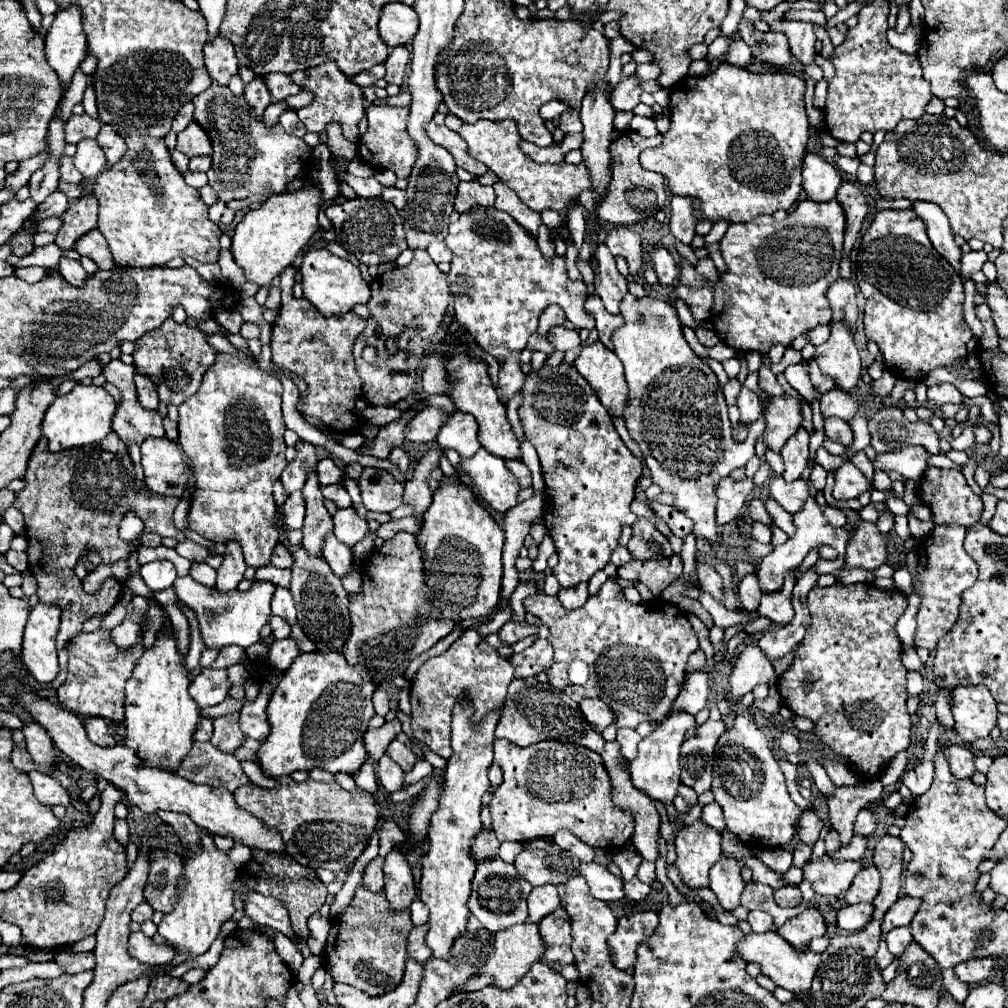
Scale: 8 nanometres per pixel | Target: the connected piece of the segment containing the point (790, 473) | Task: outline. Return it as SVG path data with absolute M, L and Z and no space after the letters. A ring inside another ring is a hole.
M798 428L798 432L786 442L786 446L782 448L782 460L784 460L784 480L798 480L800 474L804 472L804 468L808 466L808 440L810 440L810 432L806 428Z

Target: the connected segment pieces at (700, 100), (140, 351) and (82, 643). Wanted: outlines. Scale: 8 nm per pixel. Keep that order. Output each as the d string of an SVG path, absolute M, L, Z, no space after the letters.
M720 64L718 70L706 74L706 76L692 76L692 84L688 80L682 80L680 84L670 88L670 130L664 134L664 142L658 148L648 148L640 154L640 164L644 170L658 172L666 178L666 184L672 194L678 196L696 196L700 200L698 206L698 218L708 220L730 220L730 222L746 222L754 220L762 214L774 214L776 210L784 208L790 210L792 204L798 200L802 190L802 156L806 152L806 140L808 140L808 118L804 110L804 80L790 72L776 72L776 74L754 74L746 68L734 66L734 64Z
M172 318L164 320L156 332L146 332L140 340L136 340L136 352L134 356L134 368L148 376L156 386L166 386L168 396L162 396L164 404L178 406L186 398L198 392L204 372L214 364L216 360L216 348L208 344L208 334L200 328L192 328L188 324L176 324Z
M96 630L96 632L90 632L90 634L74 636L70 646L68 646L68 678L58 688L60 706L70 710L70 712L74 712L74 714L100 716L104 720L120 724L120 720L124 718L124 684L132 676L132 668L136 666L136 660L140 656L142 648L144 646L142 646L142 638L140 638L140 644L132 644L132 648L128 648L128 652L120 652L120 648L116 648L112 644L110 630Z

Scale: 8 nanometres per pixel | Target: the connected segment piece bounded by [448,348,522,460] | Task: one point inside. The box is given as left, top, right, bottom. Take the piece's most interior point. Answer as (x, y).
(472, 391)

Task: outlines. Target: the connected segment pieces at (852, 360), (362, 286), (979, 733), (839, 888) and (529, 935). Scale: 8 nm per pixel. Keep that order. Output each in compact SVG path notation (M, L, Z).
M830 324L830 330L832 334L828 342L816 348L814 360L818 362L822 374L834 380L834 388L852 392L862 376L858 348L854 346L854 338L848 324Z
M310 248L304 252L302 260L302 290L304 298L310 300L310 304L322 314L322 316L336 316L346 314L352 310L354 304L366 304L370 300L370 286L362 278L362 272L358 266L354 266L348 260L342 260L334 254L330 254L326 248Z
M960 686L952 692L954 728L960 738L972 744L976 738L988 736L992 730L992 714L998 714L996 700L984 686Z
M822 854L820 858L810 858L802 866L804 880L808 880L816 894L840 896L848 890L854 876L862 870L862 862L842 862Z
M530 922L530 924L510 926L506 930L500 930L500 932L494 934L494 938L492 938L492 954L486 958L486 962L480 968L478 976L490 974L494 978L494 986L508 990L530 970L534 960L540 960L542 952L544 952L544 944L540 940L540 932L538 932L536 924Z

